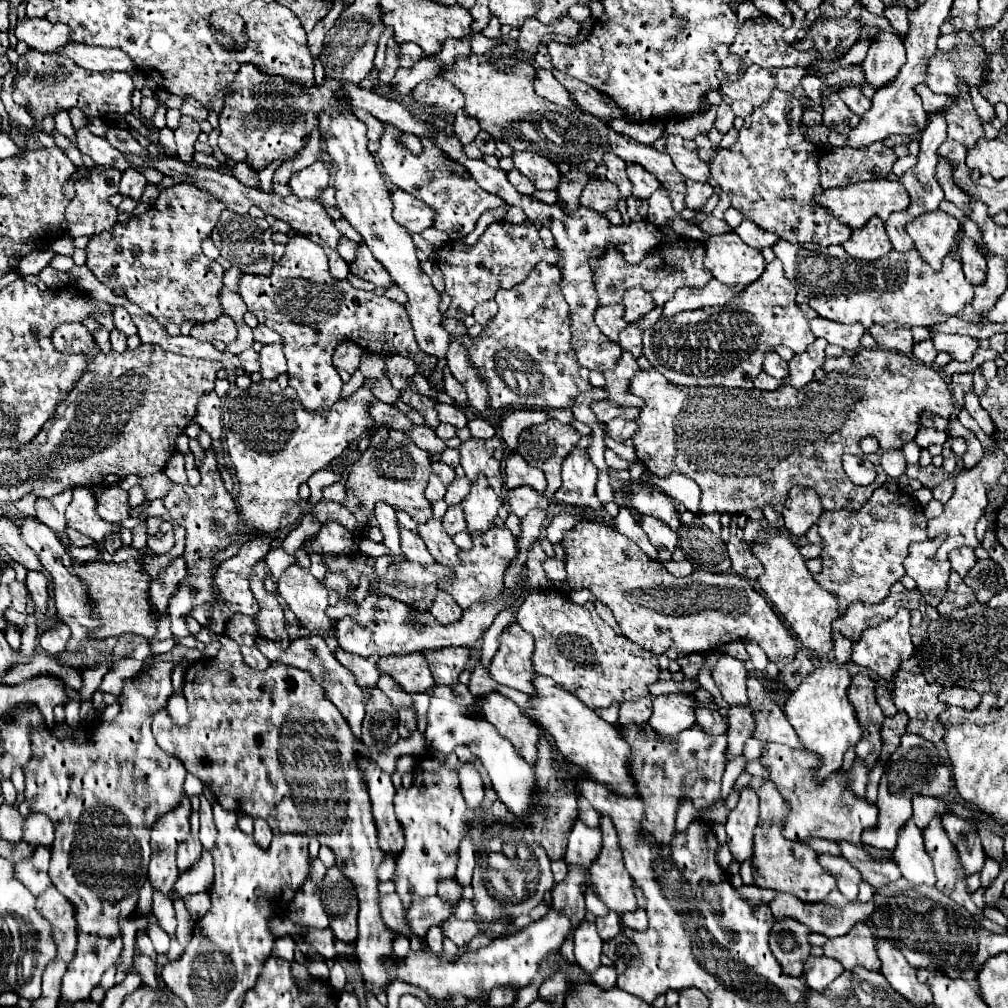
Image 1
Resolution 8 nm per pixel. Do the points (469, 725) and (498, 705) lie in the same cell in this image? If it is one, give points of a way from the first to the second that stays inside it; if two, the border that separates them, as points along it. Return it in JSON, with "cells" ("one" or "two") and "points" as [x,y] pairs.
{"cells":"two","points":[[479,715],[496,726],[501,736],[506,737],[512,743],[518,755],[527,764],[533,764]]}

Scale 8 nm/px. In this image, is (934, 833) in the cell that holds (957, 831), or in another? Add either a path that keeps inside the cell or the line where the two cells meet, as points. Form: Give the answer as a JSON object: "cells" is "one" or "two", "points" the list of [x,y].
{"cells":"two","points":[[942,815],[942,825],[948,837],[950,837],[956,853],[958,853],[960,865],[962,865],[963,872],[967,876]]}

